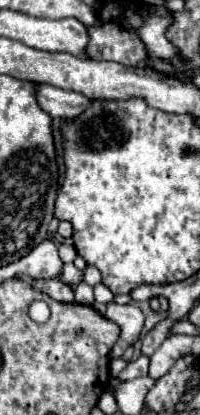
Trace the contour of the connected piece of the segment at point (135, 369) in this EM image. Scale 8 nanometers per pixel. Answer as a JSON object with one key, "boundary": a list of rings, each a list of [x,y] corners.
{"boundary":[[[140,356],[138,360],[134,362],[128,362],[128,366],[118,374],[120,380],[132,380],[132,378],[138,378],[138,376],[146,376],[148,374],[148,358],[146,356]]]}

